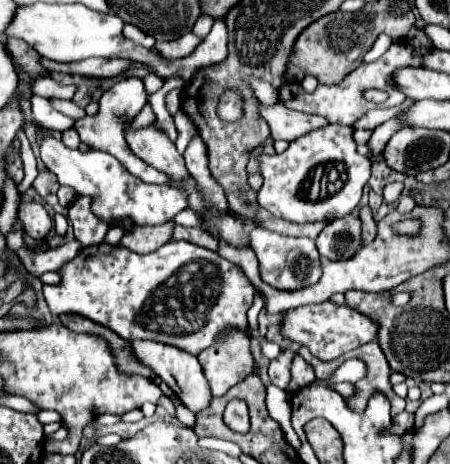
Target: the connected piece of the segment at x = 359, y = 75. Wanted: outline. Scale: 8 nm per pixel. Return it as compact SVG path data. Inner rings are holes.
M396 43L392 45L386 55L382 55L380 59L376 59L374 63L362 63L358 69L354 69L350 75L346 75L346 79L342 79L342 83L336 83L336 85L318 85L314 89L314 93L308 93L304 91L304 87L300 83L290 83L286 81L282 87L280 87L280 99L282 103L288 107L288 109L294 109L294 111L302 111L302 113L310 113L310 115L320 115L324 119L328 119L330 123L340 123L340 125L352 125L356 119L360 119L366 111L378 107L370 101L366 101L362 97L362 91L364 89L382 89L388 93L388 101L382 105L382 107L398 107L404 103L406 95L388 85L388 77L398 69L398 67L404 67L404 65L420 65L420 59L412 57L412 47L408 43Z

